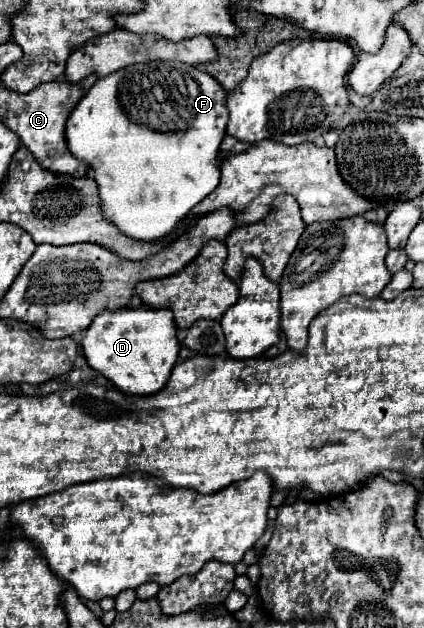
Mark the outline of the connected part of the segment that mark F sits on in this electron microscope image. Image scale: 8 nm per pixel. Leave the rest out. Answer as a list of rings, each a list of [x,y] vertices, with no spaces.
[[[144,62],[144,64],[134,64],[134,66],[124,68],[124,70],[118,70],[118,72],[110,74],[110,76],[106,76],[106,78],[100,78],[84,94],[84,98],[76,104],[74,112],[70,114],[70,118],[66,122],[66,142],[68,142],[70,152],[92,168],[94,180],[96,180],[98,190],[100,190],[104,216],[108,220],[112,220],[126,236],[130,236],[134,240],[148,242],[148,240],[160,240],[160,238],[168,236],[174,228],[178,228],[178,224],[188,216],[188,212],[196,204],[200,204],[210,192],[216,190],[216,186],[220,182],[218,154],[220,154],[220,144],[222,144],[222,140],[226,136],[226,124],[228,124],[226,90],[210,74],[198,70],[196,66],[182,64],[182,62]]]

